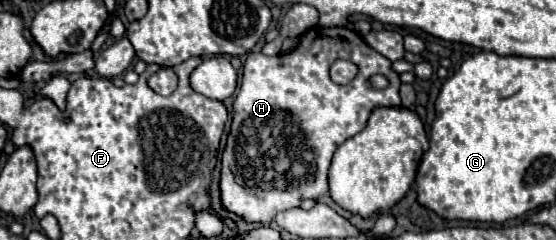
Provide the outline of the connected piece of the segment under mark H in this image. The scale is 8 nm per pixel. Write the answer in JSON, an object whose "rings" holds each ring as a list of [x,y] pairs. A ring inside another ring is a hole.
{"rings":[[[314,26],[314,28],[310,28],[310,30],[300,38],[296,50],[292,50],[292,52],[288,52],[288,54],[282,54],[282,56],[272,56],[272,58],[270,58],[270,56],[264,56],[262,52],[250,52],[248,58],[246,58],[246,62],[244,62],[242,86],[240,86],[240,92],[238,92],[238,96],[236,96],[236,100],[234,100],[234,106],[232,106],[232,110],[234,110],[234,114],[232,114],[232,130],[230,130],[230,134],[228,134],[228,142],[226,142],[226,148],[224,148],[224,152],[222,152],[220,202],[222,202],[224,210],[228,210],[230,214],[236,214],[238,218],[242,218],[242,220],[248,222],[248,224],[266,224],[266,222],[272,222],[272,220],[274,220],[276,212],[286,210],[286,208],[296,208],[296,206],[300,206],[300,202],[302,202],[304,198],[314,198],[314,200],[318,200],[320,196],[328,194],[328,168],[330,168],[332,154],[336,152],[336,148],[338,148],[340,144],[344,144],[348,138],[352,138],[354,134],[358,134],[358,132],[366,126],[366,120],[368,120],[368,116],[370,116],[370,112],[372,112],[374,108],[378,108],[378,106],[400,106],[398,88],[400,88],[400,78],[398,78],[398,74],[390,68],[390,60],[384,58],[384,56],[380,56],[376,50],[372,50],[372,48],[364,42],[364,38],[360,38],[358,32],[348,30],[348,28],[320,28],[320,26]],[[338,58],[350,60],[350,62],[354,62],[354,64],[358,66],[356,78],[354,78],[350,84],[346,84],[346,86],[334,84],[334,82],[330,80],[330,74],[328,74],[330,64],[332,64],[334,60],[338,60]],[[374,74],[386,76],[388,82],[390,82],[388,88],[384,88],[384,90],[374,90],[374,88],[370,88],[368,78],[374,76]]]}

